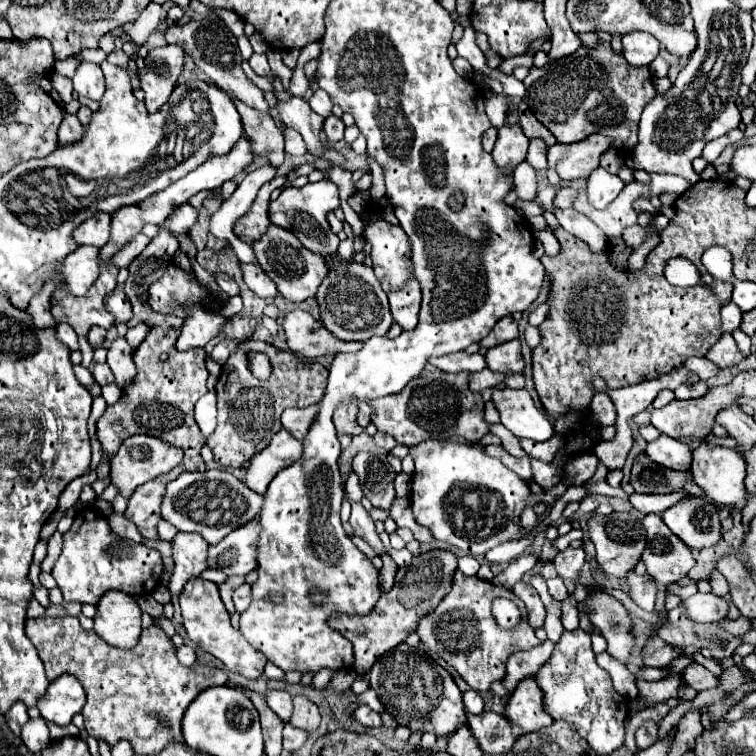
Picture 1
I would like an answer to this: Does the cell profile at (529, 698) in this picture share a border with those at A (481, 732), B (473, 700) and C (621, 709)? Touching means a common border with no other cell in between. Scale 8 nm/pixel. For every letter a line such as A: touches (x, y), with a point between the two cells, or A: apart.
A: touches (507, 719)
B: apart
C: touches (542, 699)

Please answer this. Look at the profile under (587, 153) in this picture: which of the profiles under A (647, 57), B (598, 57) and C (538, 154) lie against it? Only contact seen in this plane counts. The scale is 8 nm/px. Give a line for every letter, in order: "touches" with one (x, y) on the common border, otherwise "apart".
A: apart
B: touches (585, 138)
C: touches (546, 157)

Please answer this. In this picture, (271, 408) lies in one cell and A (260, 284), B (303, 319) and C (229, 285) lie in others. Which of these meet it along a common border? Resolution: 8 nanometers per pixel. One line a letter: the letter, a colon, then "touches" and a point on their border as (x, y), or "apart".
A: apart
B: touches (308, 359)
C: apart

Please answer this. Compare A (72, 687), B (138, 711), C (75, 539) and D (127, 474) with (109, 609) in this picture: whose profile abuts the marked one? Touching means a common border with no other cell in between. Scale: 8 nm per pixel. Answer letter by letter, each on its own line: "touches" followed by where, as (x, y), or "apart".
A: apart
B: touches (115, 645)
C: touches (112, 590)
D: apart

